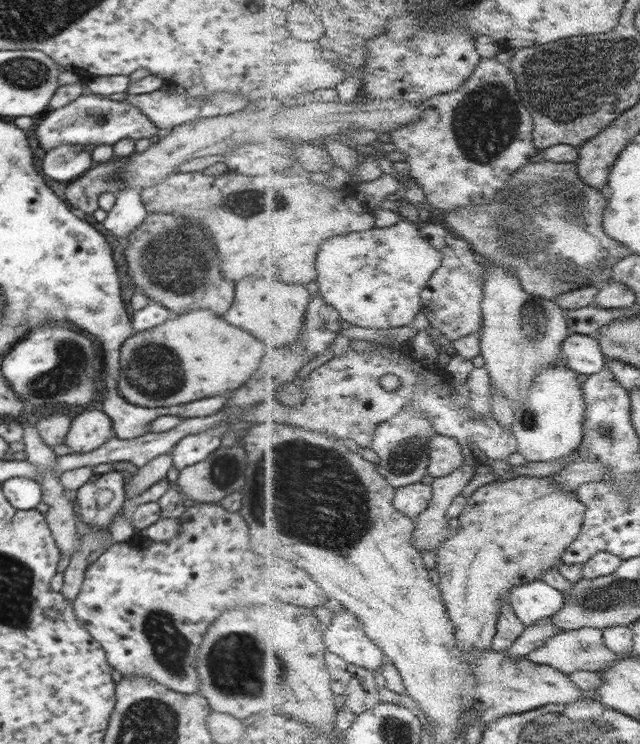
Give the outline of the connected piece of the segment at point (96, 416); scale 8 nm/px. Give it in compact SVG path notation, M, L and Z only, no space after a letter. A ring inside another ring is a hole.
M98 409L83 411L71 419L63 443L76 454L84 454L114 438L110 417Z

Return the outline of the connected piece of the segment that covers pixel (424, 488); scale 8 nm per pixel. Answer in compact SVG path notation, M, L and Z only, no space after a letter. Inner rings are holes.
M419 482L398 488L395 505L410 518L418 520L419 516L428 510L434 497L435 488L433 485Z

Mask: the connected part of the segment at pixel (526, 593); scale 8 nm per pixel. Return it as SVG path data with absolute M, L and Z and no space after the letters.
M543 578L516 585L510 594L517 615L528 627L558 614L566 607L567 599L563 590L554 588Z

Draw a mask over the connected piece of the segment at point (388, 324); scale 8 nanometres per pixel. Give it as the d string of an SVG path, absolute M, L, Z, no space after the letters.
M402 218L389 228L375 227L370 231L354 232L330 238L318 258L321 294L342 315L344 321L364 328L392 329L412 325L423 312L423 292L436 271L443 267L444 252L423 236L419 223Z

